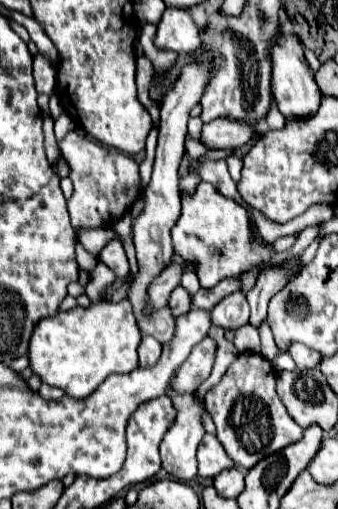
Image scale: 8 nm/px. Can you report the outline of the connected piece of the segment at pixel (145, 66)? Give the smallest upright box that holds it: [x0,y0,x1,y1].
[136,55,160,125]

